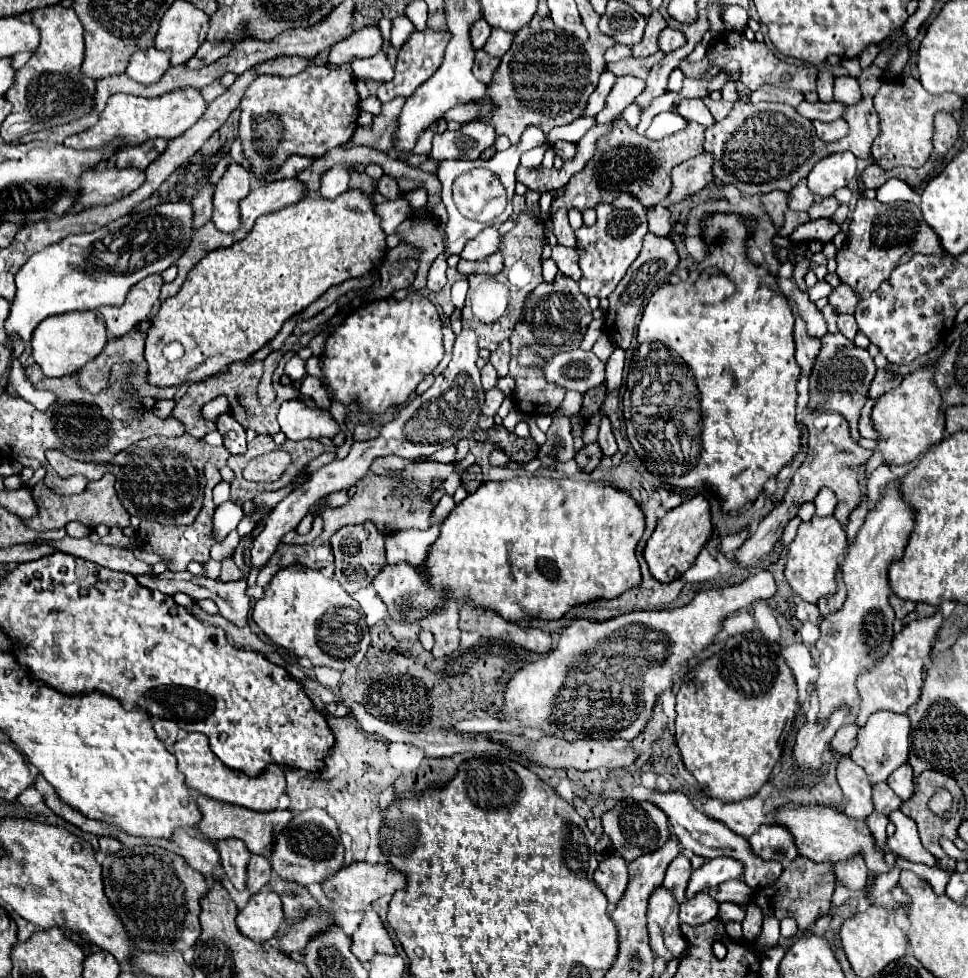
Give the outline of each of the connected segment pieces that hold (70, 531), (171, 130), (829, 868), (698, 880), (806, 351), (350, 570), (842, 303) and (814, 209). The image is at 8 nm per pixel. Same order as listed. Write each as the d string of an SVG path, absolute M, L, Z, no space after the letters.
M73 521L65 526L67 535L82 538L89 534L88 528L78 521Z
M174 90L168 94L162 94L158 98L142 98L142 96L130 96L130 94L112 94L106 102L106 108L98 120L96 126L90 130L84 130L82 134L68 136L64 140L64 146L74 150L104 150L110 142L122 140L128 146L148 142L150 138L164 138L172 140L184 134L196 118L200 118L206 110L206 102L200 96L198 90Z
M798 856L796 860L786 864L786 868L782 870L782 876L770 886L770 892L764 890L766 892L764 900L756 892L754 902L762 908L764 916L774 916L778 920L794 918L798 922L798 930L804 932L812 922L816 922L820 916L826 916L830 912L834 886L836 886L834 864L830 864L830 862L814 864L808 858Z
M722 856L722 858L708 860L698 870L692 872L688 888L686 888L686 898L692 898L694 894L698 894L702 890L708 890L708 888L714 888L714 886L718 886L726 880L740 878L742 872L744 872L742 864L734 862L734 858Z
M796 318L796 326L794 326L794 340L796 340L796 360L800 362L800 368L806 376L810 376L814 360L822 348L820 340L810 338L806 334L806 324L802 322L802 318Z
M364 522L358 526L344 526L332 536L332 552L336 558L336 574L334 578L342 584L342 588L352 594L360 588L372 584L374 576L386 566L386 550L384 550L384 536L376 530L372 522Z
M840 284L838 288L832 290L832 294L828 296L830 300L830 306L838 312L848 312L848 314L854 314L858 302L860 302L860 296L848 286L848 284Z
M830 196L830 198L824 198L820 204L814 202L810 206L810 210L808 210L808 216L810 216L810 220L816 220L816 218L832 218L832 214L836 212L836 208L838 208L838 200L834 196Z

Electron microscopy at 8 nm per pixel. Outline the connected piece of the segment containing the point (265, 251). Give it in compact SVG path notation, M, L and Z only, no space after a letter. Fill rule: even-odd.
M348 188L346 192L342 192L336 200L326 200L322 196L306 196L302 198L300 202L296 202L294 206L288 206L288 208L282 208L274 214L268 214L268 216L262 216L256 220L254 228L246 234L244 240L236 242L234 246L230 248L220 248L220 250L214 250L210 254L206 254L206 258L202 258L196 268L188 274L186 282L182 284L182 288L178 290L176 296L168 298L156 316L150 318L152 322L152 328L148 330L148 338L146 338L146 350L144 350L144 356L148 360L148 382L150 384L158 384L158 386L180 386L182 382L198 382L198 380L204 380L208 376L216 376L218 372L222 372L230 362L240 362L240 360L246 360L250 354L254 354L256 350L260 350L262 346L266 346L282 328L282 324L292 318L294 314L300 314L306 306L310 306L316 298L320 298L328 288L336 286L336 284L342 284L350 278L362 278L364 274L370 274L372 270L376 270L382 262L384 262L384 254L386 254L388 246L386 246L386 234L380 226L380 216L374 212L374 202L372 202L372 196L370 194L364 194L360 188ZM170 342L180 342L182 348L184 348L184 354L180 360L176 362L168 362L162 354L162 348Z

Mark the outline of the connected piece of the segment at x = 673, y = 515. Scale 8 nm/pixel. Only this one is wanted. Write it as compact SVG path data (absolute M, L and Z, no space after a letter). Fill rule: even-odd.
M702 494L692 496L690 500L682 502L678 508L666 512L664 518L658 520L656 530L652 532L646 548L644 548L644 558L650 566L650 572L654 578L660 582L670 582L668 570L676 570L676 576L682 576L696 560L698 552L704 548L708 538L712 536L712 518L710 518L710 504Z

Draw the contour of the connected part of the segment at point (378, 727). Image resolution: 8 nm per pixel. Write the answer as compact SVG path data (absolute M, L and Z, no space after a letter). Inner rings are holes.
M352 702L352 704L350 704L350 714L358 720L358 724L360 724L360 728L362 728L364 732L374 734L376 738L386 738L386 740L390 740L390 742L404 740L404 732L402 732L398 726L394 726L394 724L390 724L390 722L384 722L384 720L372 716L372 714L368 714L362 704Z

